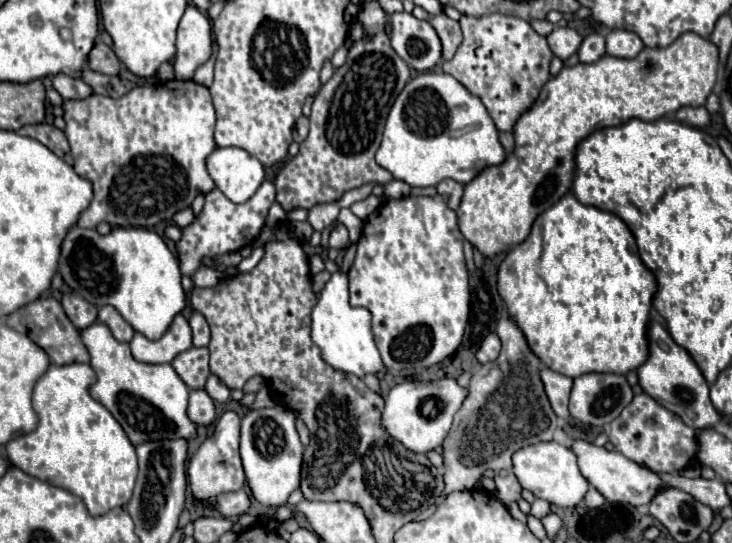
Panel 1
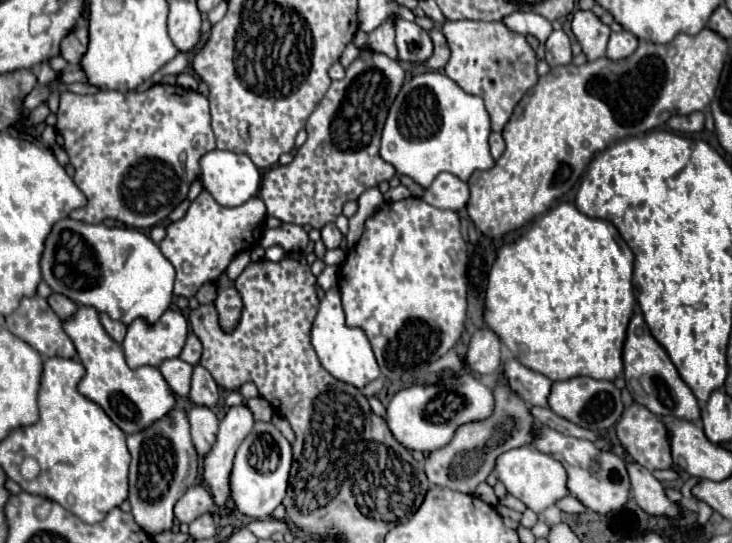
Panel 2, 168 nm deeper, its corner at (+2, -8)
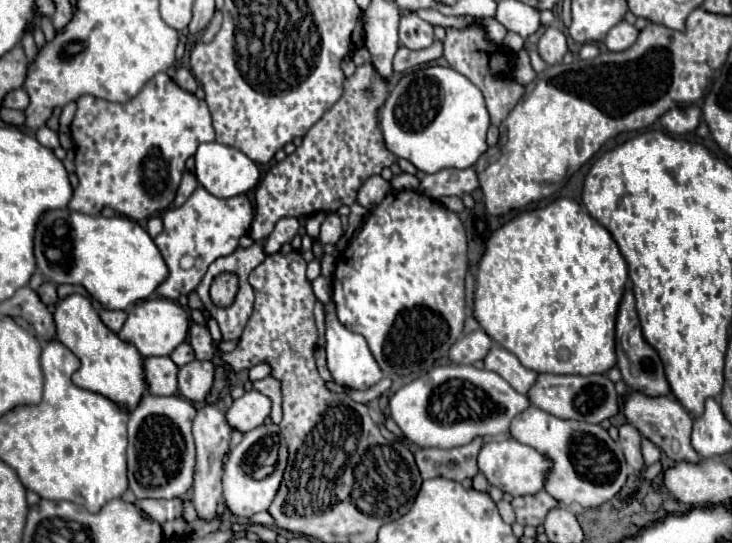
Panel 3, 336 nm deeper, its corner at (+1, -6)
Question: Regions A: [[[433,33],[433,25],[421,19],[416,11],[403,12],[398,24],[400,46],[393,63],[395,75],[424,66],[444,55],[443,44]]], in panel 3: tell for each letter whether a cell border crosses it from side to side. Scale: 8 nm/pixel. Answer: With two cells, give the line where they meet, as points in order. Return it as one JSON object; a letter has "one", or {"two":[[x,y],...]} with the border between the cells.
{"A":{"two":[[436,39],[427,47],[420,49],[411,49],[405,45],[400,45]]}}

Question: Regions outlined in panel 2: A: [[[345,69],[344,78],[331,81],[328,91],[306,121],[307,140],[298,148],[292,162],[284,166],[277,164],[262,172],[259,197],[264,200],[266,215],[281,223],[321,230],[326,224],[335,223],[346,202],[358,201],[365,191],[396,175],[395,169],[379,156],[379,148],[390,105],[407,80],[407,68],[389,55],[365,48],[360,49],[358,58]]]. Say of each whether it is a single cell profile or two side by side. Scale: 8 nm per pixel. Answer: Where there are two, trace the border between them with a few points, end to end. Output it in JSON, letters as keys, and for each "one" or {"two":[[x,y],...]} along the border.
{"A":"one"}

